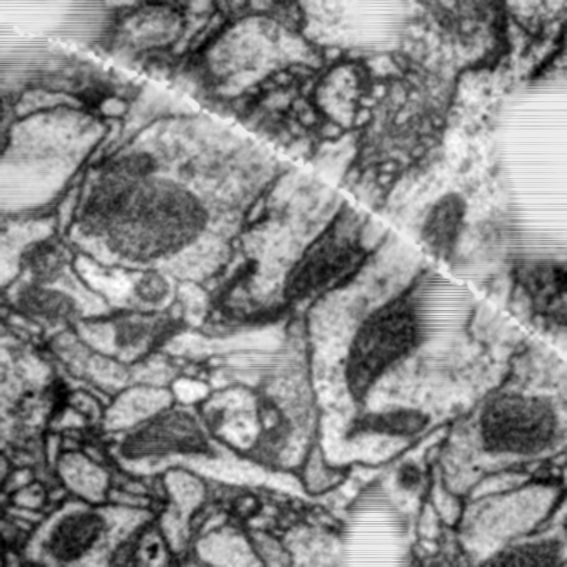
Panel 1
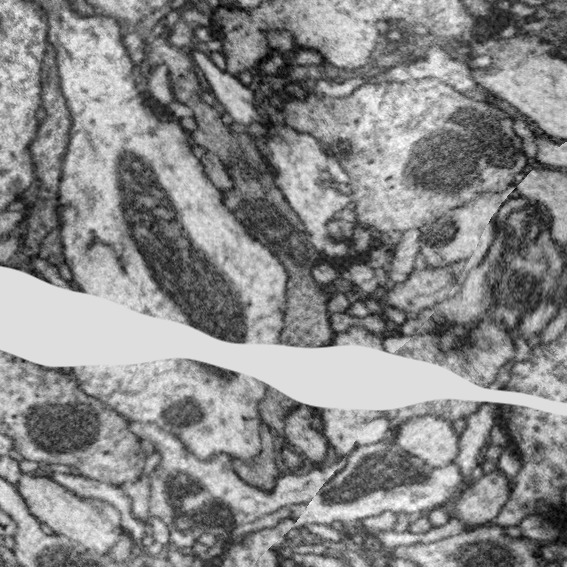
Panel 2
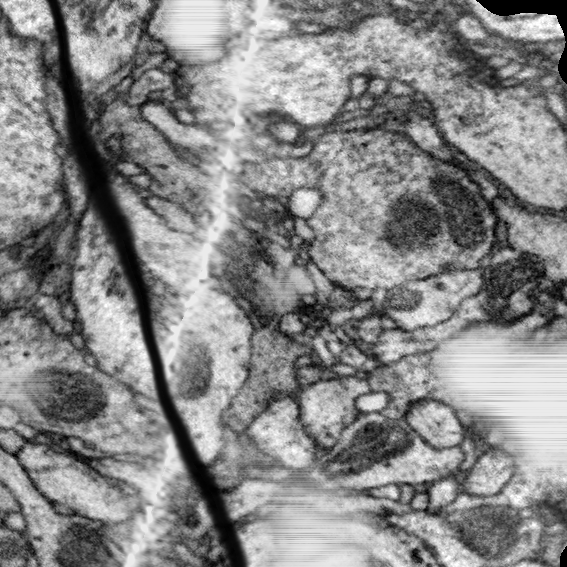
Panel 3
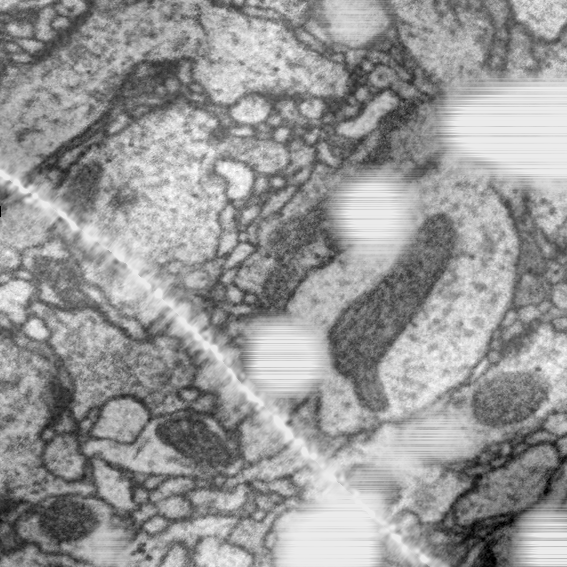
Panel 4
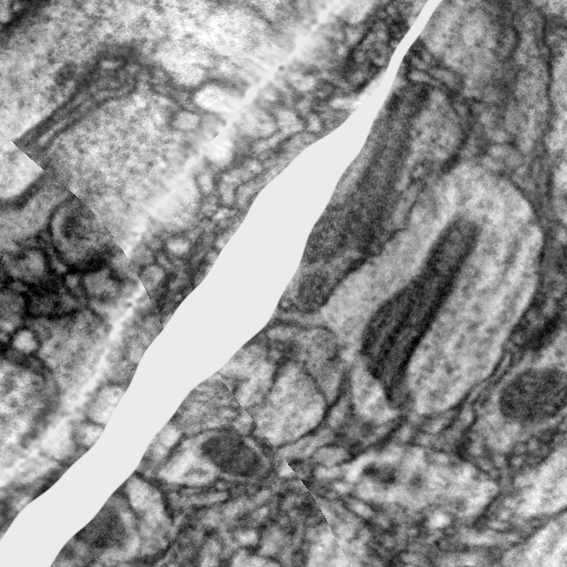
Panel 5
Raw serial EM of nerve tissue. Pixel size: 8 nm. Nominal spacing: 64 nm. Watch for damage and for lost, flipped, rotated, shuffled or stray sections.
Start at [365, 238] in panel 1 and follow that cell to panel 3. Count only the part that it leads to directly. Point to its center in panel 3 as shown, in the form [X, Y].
[178, 219]

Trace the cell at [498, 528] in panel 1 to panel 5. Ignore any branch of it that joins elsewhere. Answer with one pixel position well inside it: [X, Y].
[539, 491]

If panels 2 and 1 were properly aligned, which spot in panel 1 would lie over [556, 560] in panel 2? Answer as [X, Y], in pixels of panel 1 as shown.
[4, 531]

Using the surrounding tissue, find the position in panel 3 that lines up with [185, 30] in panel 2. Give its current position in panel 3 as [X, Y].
[144, 91]

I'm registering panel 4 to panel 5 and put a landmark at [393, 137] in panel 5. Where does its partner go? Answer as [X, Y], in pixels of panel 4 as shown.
[378, 147]

